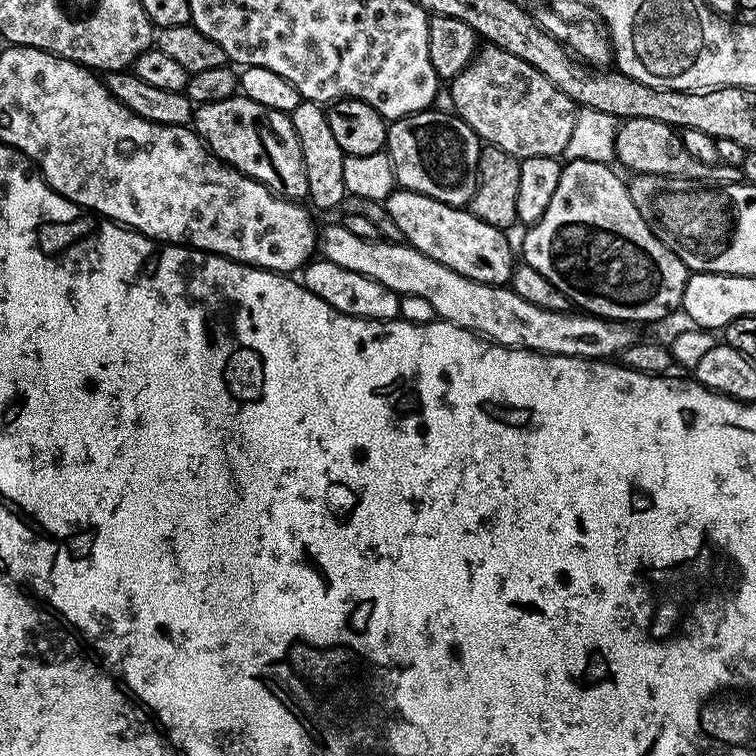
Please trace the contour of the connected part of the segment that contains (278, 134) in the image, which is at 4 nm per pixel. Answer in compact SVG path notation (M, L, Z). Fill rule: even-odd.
M237 94L225 100L199 105L194 112L194 131L208 151L221 162L238 169L251 180L265 184L276 195L297 202L307 197L302 146L289 113L270 110L270 106L258 106L258 102Z

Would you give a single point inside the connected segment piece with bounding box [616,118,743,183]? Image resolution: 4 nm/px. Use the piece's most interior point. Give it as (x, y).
(642, 144)

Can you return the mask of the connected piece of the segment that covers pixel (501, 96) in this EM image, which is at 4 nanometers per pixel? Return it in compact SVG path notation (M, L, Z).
M485 43L472 61L451 77L450 84L455 115L461 116L485 145L506 150L506 154L519 161L543 156L563 157L566 142L570 142L570 134L574 134L578 105L562 94L542 70L534 70L530 62Z

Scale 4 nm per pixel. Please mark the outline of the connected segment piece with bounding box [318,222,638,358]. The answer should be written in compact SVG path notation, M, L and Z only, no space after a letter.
M343 223L328 224L319 229L318 252L323 259L334 262L338 266L346 266L346 270L354 270L354 274L366 274L366 278L374 278L374 282L382 282L390 290L394 290L400 296L417 296L426 298L430 306L434 306L439 319L450 322L454 326L471 328L473 332L497 343L507 344L513 348L530 348L534 352L548 352L552 356L587 356L589 358L616 358L636 343L638 333L631 323L623 320L606 320L603 316L591 314L577 314L575 311L555 312L554 310L542 310L526 302L526 298L518 298L511 287L499 284L483 284L477 280L466 278L450 266L442 266L442 262L434 262L426 254L422 254L417 248L413 248L407 242L392 243L386 239L367 240L358 238L358 234L350 234L350 230L344 228Z

